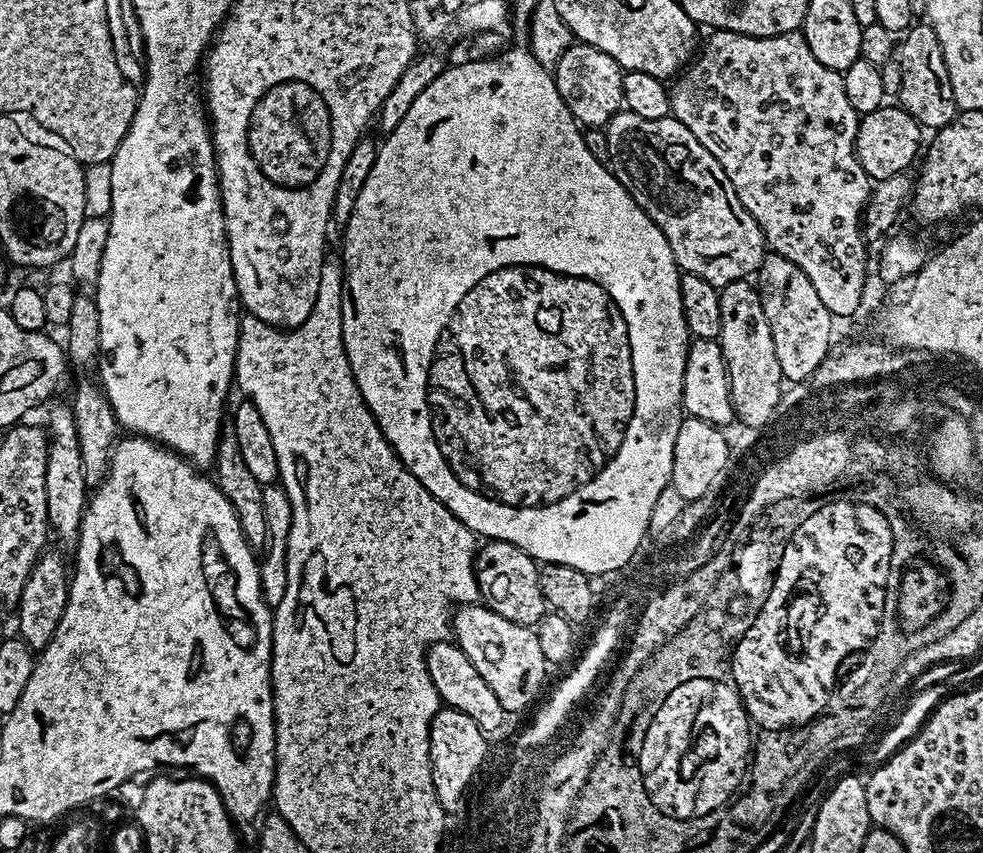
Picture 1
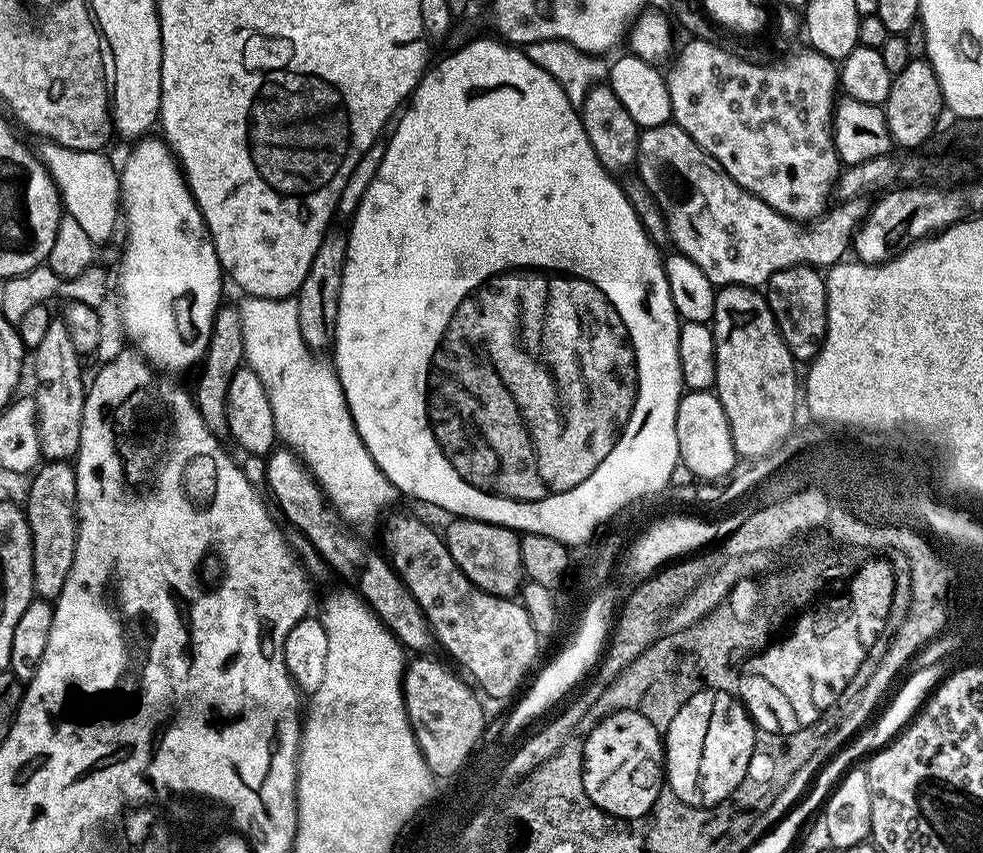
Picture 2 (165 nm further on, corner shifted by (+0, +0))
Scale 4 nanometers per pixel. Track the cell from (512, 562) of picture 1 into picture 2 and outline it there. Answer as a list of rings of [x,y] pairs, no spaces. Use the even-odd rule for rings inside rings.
[[[455,517],[450,522],[447,530],[444,530],[445,544],[468,580],[492,596],[513,597],[524,580],[520,536],[516,530],[468,517]]]

